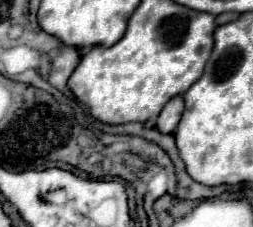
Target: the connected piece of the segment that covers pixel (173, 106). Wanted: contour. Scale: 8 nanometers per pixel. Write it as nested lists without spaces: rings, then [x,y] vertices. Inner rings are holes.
[[[177,95],[173,97],[165,107],[163,111],[159,113],[159,119],[157,119],[157,129],[161,133],[173,133],[179,119],[181,119],[181,111],[185,107],[185,101],[183,101],[183,95]]]

